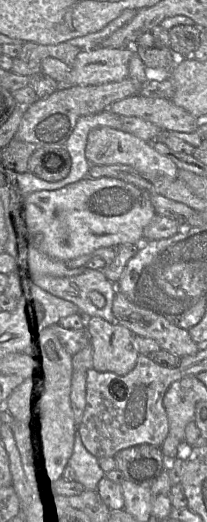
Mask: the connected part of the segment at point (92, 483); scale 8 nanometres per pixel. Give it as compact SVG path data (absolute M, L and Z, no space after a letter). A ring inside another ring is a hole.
M78 432L69 467L74 471L74 480L84 485L87 491L96 491L99 482L106 477L99 465L99 459L85 448Z

